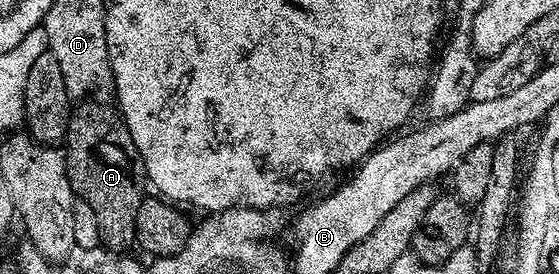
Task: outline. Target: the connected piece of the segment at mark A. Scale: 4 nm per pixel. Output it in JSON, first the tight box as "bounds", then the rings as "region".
{"bounds":[64,100,148,252],"region":[[[98,100],[79,101],[70,111],[64,139],[66,171],[74,197],[84,200],[96,215],[101,245],[126,252],[138,237],[136,212],[148,190],[146,169],[121,113],[111,103],[110,107],[106,102],[94,101]]]}

